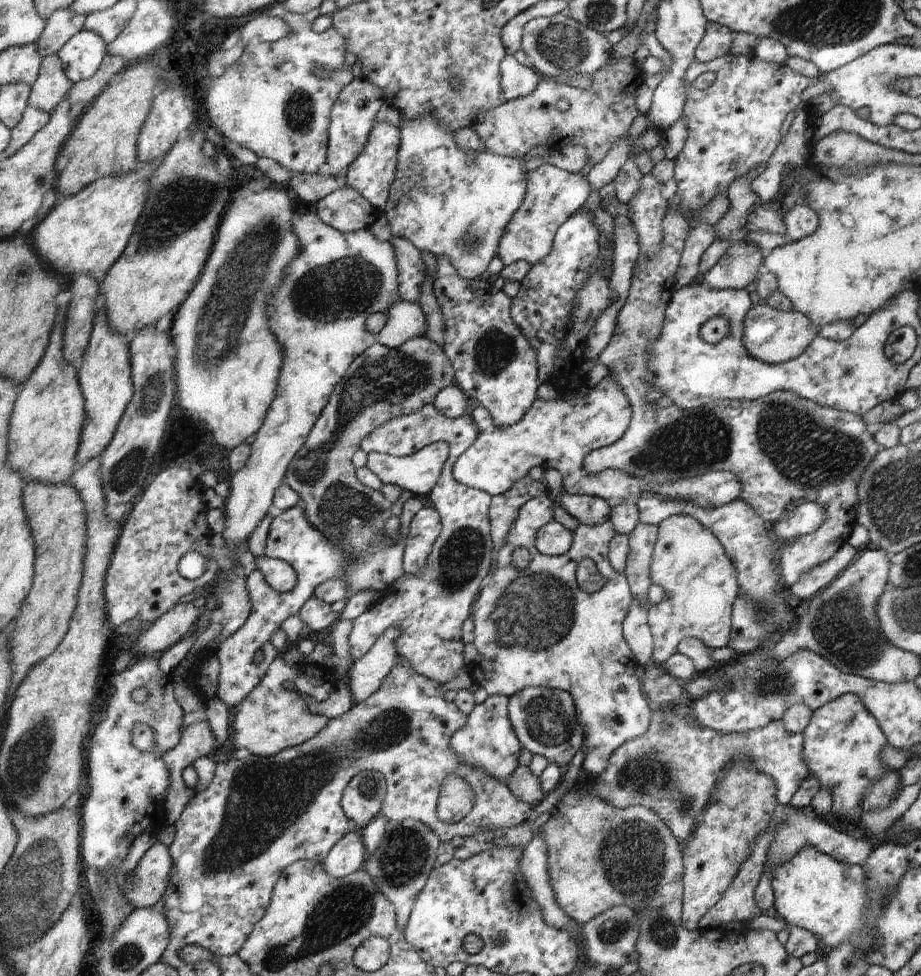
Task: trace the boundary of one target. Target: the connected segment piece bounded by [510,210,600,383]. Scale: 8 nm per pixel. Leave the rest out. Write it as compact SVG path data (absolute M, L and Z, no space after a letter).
M577 210L558 228L550 254L530 268L526 278L520 281L518 294L512 299L510 316L536 352L537 374L541 383L550 380L554 362L572 322L570 308L574 305L576 290L588 282L590 266L598 258L598 236L600 231L594 225L592 214Z

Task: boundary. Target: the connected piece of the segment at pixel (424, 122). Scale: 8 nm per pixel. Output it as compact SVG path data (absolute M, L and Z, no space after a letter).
M424 114L420 118L406 118L406 116L401 117L401 122L399 122L399 132L400 132L400 148L398 149L398 162L396 162L396 176L394 176L394 182L390 186L389 199L386 201L384 207L384 214L386 215L386 222L390 226L390 232L393 236L400 236L406 238L408 242L414 244L420 252L430 252L430 254L435 256L446 256L450 260L452 266L455 268L456 272L464 280L474 280L474 278L480 278L486 270L488 270L488 264L492 258L496 256L496 250L498 250L498 242L506 230L506 224L512 220L514 213L522 206L524 196L526 196L526 161L530 158L536 158L536 156L545 156L550 150L547 146L534 146L524 158L508 158L507 156L498 156L498 154L492 154L488 150L482 150L482 152L477 152L476 150L463 150L456 144L454 140L454 133L444 130L440 126L440 122L436 118L432 118L430 114Z

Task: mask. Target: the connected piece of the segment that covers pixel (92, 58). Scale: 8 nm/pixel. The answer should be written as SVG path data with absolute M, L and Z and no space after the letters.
M80 31L58 51L64 74L72 83L88 80L98 70L107 44L92 31Z

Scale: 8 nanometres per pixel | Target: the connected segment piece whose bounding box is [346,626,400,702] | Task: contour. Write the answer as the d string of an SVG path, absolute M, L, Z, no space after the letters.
M390 626L376 640L374 646L351 666L346 681L356 702L362 702L372 696L396 666L399 654L394 648L394 642L398 636L400 630Z

